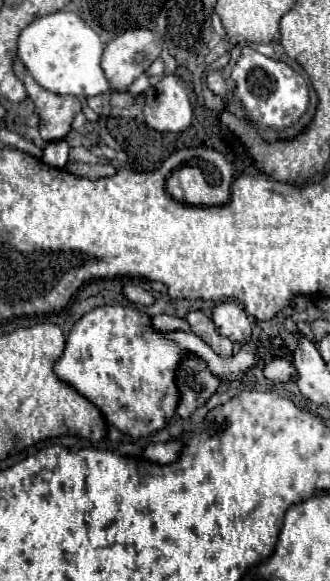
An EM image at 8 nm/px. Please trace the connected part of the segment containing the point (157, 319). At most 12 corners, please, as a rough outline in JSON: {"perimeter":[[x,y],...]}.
{"perimeter":[[162,314],[154,316],[154,328],[158,332],[190,330],[184,318]]}

